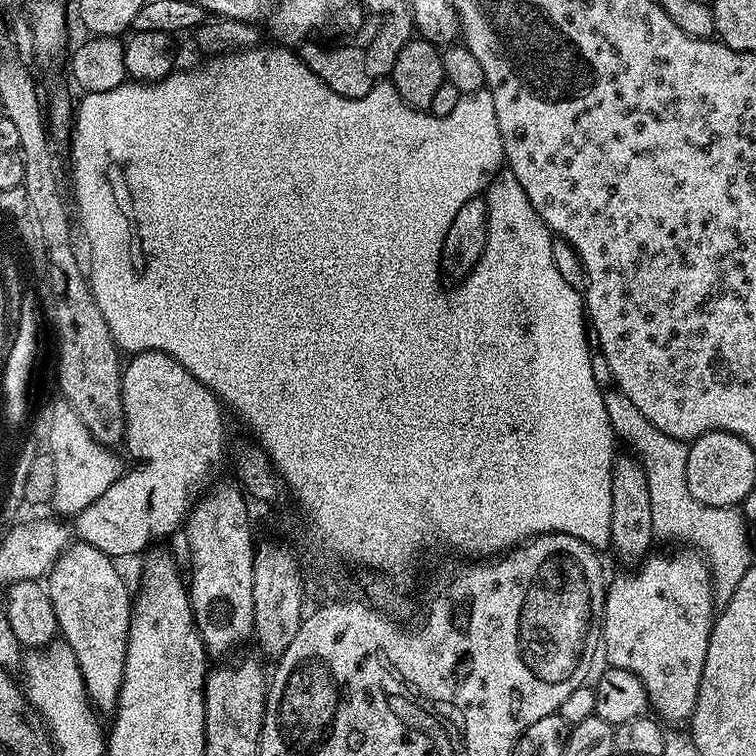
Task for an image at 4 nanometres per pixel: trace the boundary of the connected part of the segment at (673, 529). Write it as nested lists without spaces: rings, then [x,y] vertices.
[[[619,390],[611,391],[604,392],[608,424],[619,439],[621,436],[626,443],[633,444],[637,448],[635,451],[638,453],[640,463],[644,466],[644,472],[648,476],[648,485],[650,486],[650,522],[653,533],[659,539],[661,536],[664,540],[684,540],[680,542],[699,552],[707,562],[708,569],[712,572],[715,599],[720,602],[729,600],[734,594],[734,590],[738,590],[738,582],[742,582],[746,570],[753,567],[754,564],[752,544],[748,541],[749,521],[745,520],[743,511],[739,507],[719,508],[698,502],[698,498],[694,498],[694,494],[690,494],[690,490],[686,486],[688,444],[678,438],[670,438],[670,434],[662,434],[662,430],[658,430],[658,426],[654,426],[654,422],[650,422],[650,418],[646,418],[646,414],[642,414],[642,410],[638,410],[638,406],[634,406],[634,402],[630,402],[630,398],[626,398],[626,394],[622,394]]]

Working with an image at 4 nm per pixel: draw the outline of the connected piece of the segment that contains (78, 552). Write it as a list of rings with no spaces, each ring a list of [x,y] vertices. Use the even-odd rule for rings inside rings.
[[[76,542],[65,548],[46,577],[59,635],[63,643],[74,650],[74,658],[82,670],[84,689],[100,714],[115,713],[120,698],[134,603],[133,593],[128,593],[128,584],[120,577],[116,564],[117,561],[102,550]]]

